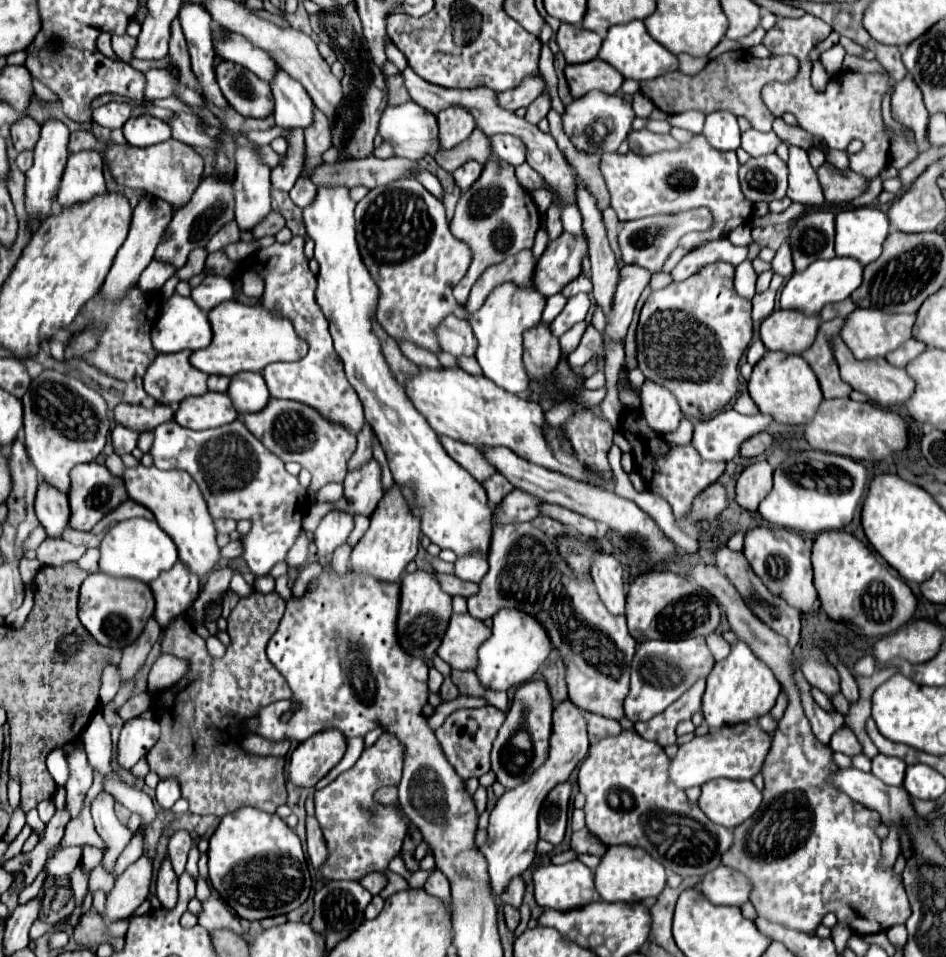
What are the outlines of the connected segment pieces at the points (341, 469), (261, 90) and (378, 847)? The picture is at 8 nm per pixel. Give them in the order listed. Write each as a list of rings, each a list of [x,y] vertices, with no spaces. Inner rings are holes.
[[[270,398],[268,406],[254,414],[240,416],[244,426],[278,458],[298,462],[316,478],[316,490],[330,482],[344,482],[346,462],[356,450],[356,436],[350,430],[324,420],[316,410],[292,400]]]
[[[222,60],[216,66],[216,80],[230,106],[242,116],[266,118],[272,114],[274,98],[268,84],[250,70]]]
[[[384,732],[370,748],[362,752],[358,762],[342,772],[326,788],[316,790],[316,820],[324,832],[330,858],[322,868],[322,874],[334,880],[358,880],[374,870],[386,870],[388,862],[402,850],[402,840],[406,836],[406,824],[398,812],[390,806],[380,806],[372,800],[374,792],[382,786],[396,786],[402,776],[406,748],[394,736]],[[364,808],[374,810],[374,820],[366,818]]]

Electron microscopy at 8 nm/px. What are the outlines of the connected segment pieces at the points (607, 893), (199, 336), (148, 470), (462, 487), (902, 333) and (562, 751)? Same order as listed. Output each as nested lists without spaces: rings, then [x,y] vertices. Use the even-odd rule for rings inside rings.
[[[610,846],[594,872],[596,890],[606,902],[640,902],[650,896],[660,896],[666,888],[666,868],[656,862],[644,848]]]
[[[174,294],[162,308],[152,326],[152,344],[158,352],[172,354],[180,350],[200,350],[212,340],[208,316],[192,298]]]
[[[138,464],[134,468],[126,468],[122,478],[128,496],[134,502],[140,502],[148,510],[152,510],[160,528],[168,532],[168,536],[174,540],[180,560],[188,564],[188,568],[200,578],[206,576],[220,560],[220,548],[216,546],[216,530],[208,514],[204,496],[200,494],[200,488],[192,480],[192,476],[184,470],[160,470],[156,466]]]
[[[318,188],[316,200],[304,208],[306,232],[316,244],[314,258],[320,264],[316,300],[330,322],[336,354],[344,362],[348,382],[360,396],[366,422],[386,452],[394,482],[400,486],[412,514],[420,520],[422,534],[432,544],[454,550],[458,558],[472,552],[486,554],[492,518],[486,490],[446,454],[426,418],[412,408],[384,358],[380,338],[372,330],[380,290],[358,252],[354,206],[346,188]],[[408,482],[414,486],[406,486]]]
[[[856,308],[848,316],[848,322],[842,328],[840,336],[858,360],[872,360],[878,356],[886,356],[888,352],[902,346],[908,338],[912,338],[914,322],[916,314],[888,314],[878,308]]]
[[[562,702],[554,708],[552,714],[552,736],[550,736],[550,752],[548,760],[542,768],[534,772],[534,776],[514,788],[504,792],[504,796],[498,800],[494,810],[490,812],[490,824],[488,824],[488,842],[480,848],[488,862],[488,876],[490,876],[490,890],[494,890],[494,898],[498,900],[502,890],[510,884],[514,876],[520,876],[534,860],[534,848],[538,840],[538,812],[542,806],[542,800],[546,794],[556,786],[558,782],[566,782],[572,770],[584,760],[588,752],[588,734],[586,734],[586,720],[582,712],[570,702]]]

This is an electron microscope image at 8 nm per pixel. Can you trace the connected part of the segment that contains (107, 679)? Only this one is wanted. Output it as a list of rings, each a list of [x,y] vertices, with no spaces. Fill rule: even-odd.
[[[108,666],[104,670],[104,676],[102,676],[102,690],[99,692],[99,697],[102,702],[102,706],[106,706],[118,692],[118,680],[116,680],[116,674],[118,674],[118,666]]]

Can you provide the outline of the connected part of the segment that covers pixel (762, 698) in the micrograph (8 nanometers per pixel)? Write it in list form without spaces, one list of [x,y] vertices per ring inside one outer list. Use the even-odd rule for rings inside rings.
[[[738,640],[732,646],[728,658],[716,662],[712,672],[708,674],[706,692],[702,698],[702,714],[710,728],[748,722],[752,718],[768,714],[770,708],[776,704],[778,694],[780,694],[780,682],[774,678],[772,670],[752,654],[746,642]]]

